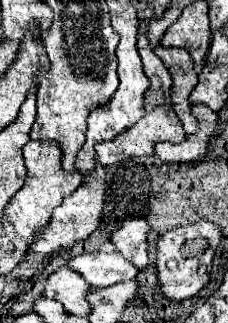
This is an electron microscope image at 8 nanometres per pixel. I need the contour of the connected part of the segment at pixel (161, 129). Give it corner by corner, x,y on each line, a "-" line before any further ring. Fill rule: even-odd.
138,28
138,54
140,54
142,64
144,64
144,74
150,80
150,88
148,88
148,92
144,96
146,116
142,116
142,120
138,120
130,130
126,130
120,136
116,136
112,142
102,142
102,144
96,146
96,156
98,156
98,162
102,162
102,166
118,164
126,156
130,156
130,158
154,156
154,144
156,142
174,142
174,144
180,144
186,138
186,132
184,132
184,128
182,128
176,112
172,110
172,100
170,100
172,76
166,70
166,66
162,64
162,60
148,46
148,40
146,40
146,34
144,34
142,28

